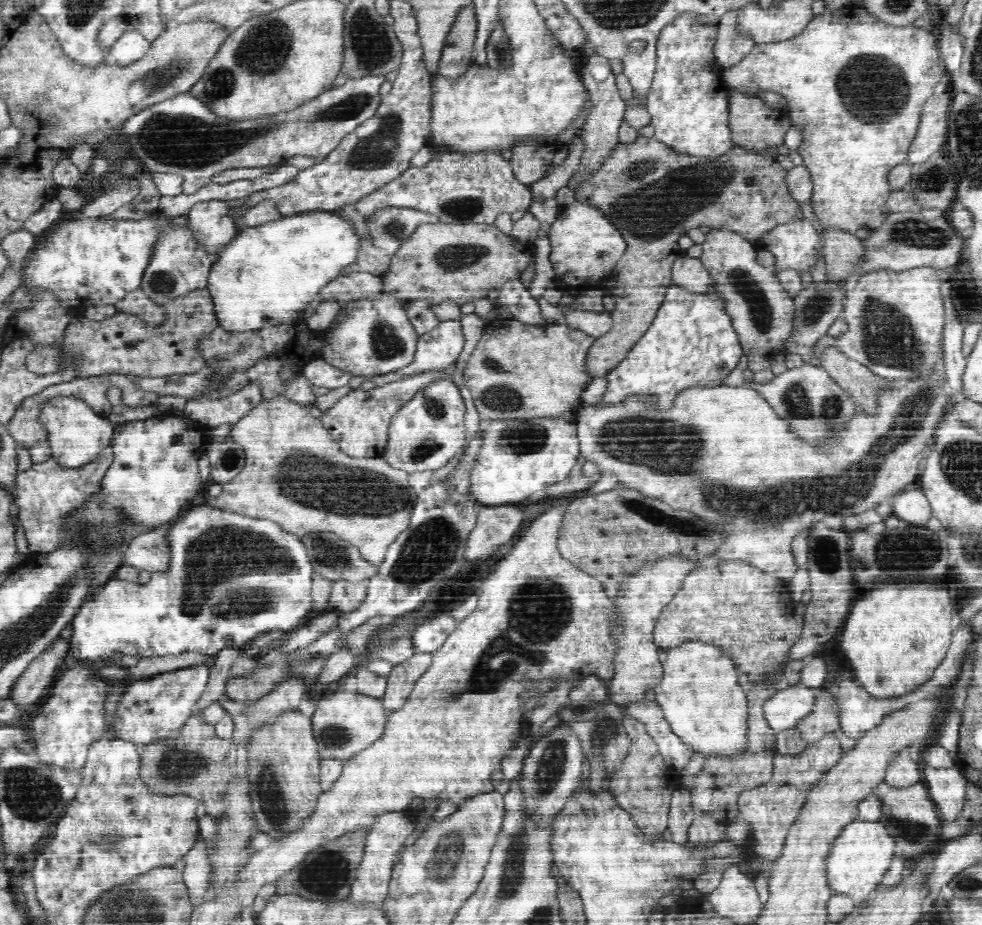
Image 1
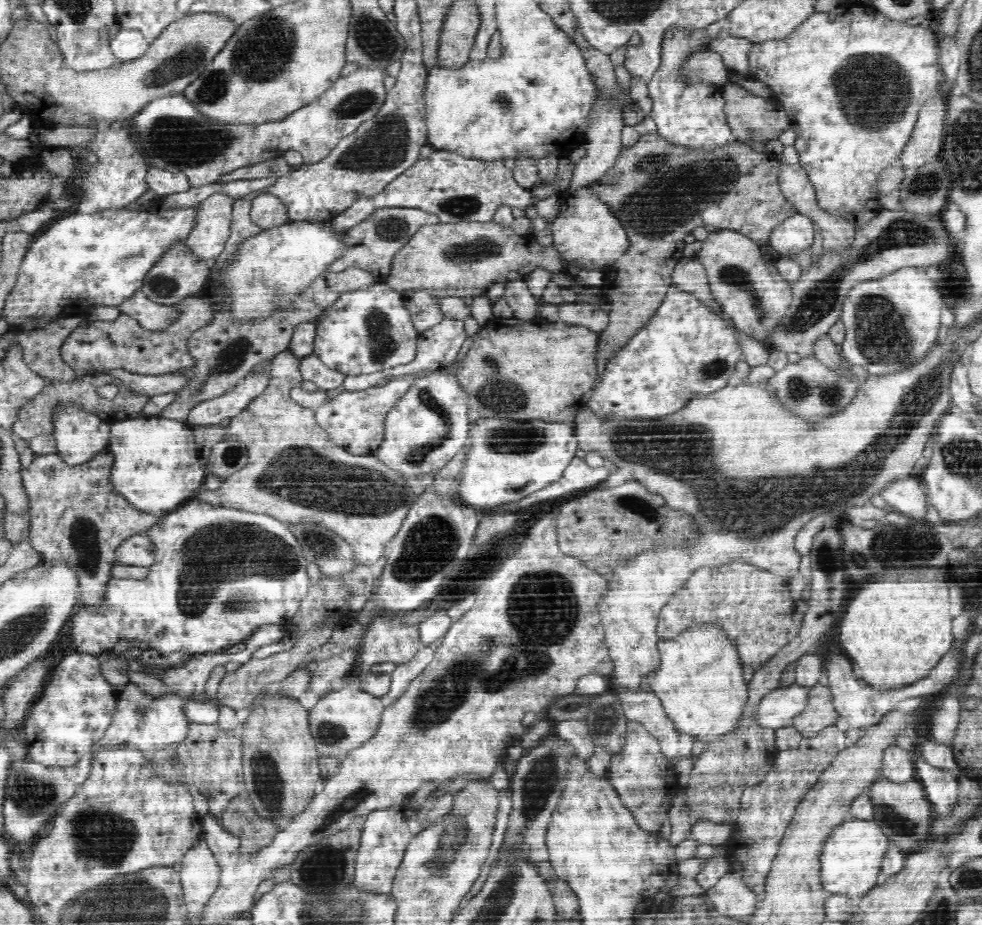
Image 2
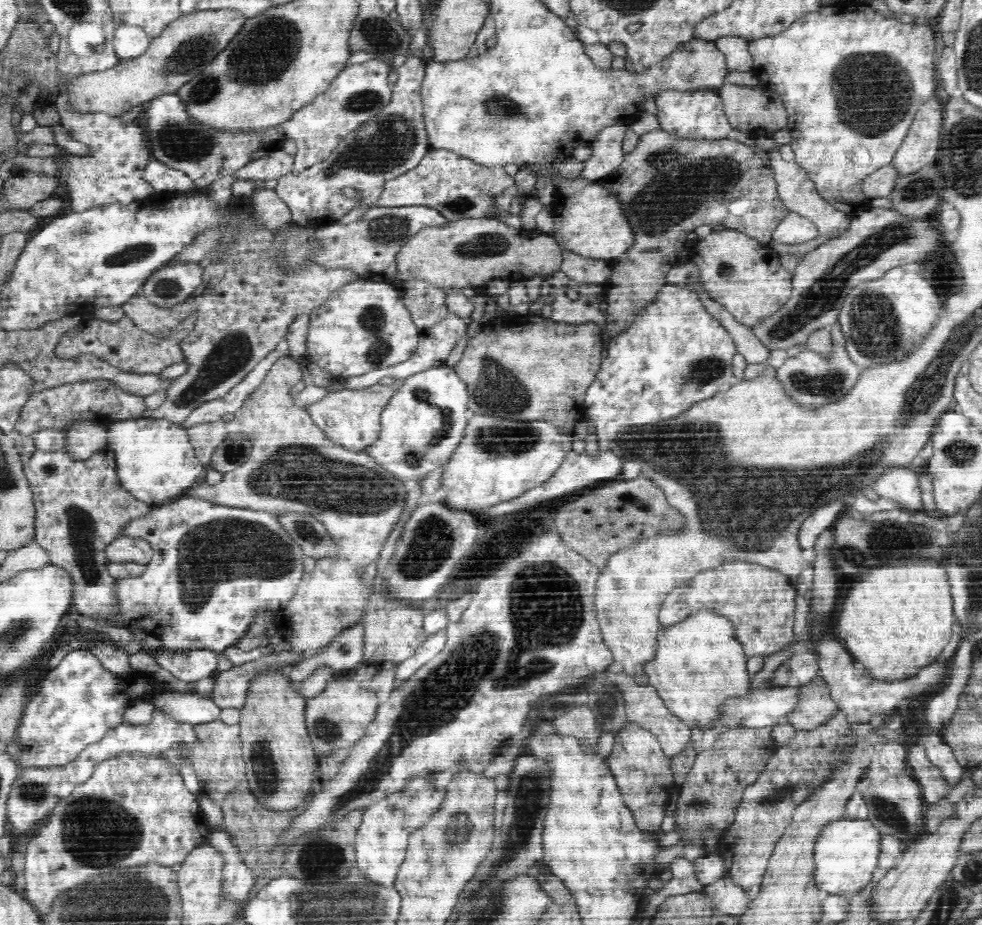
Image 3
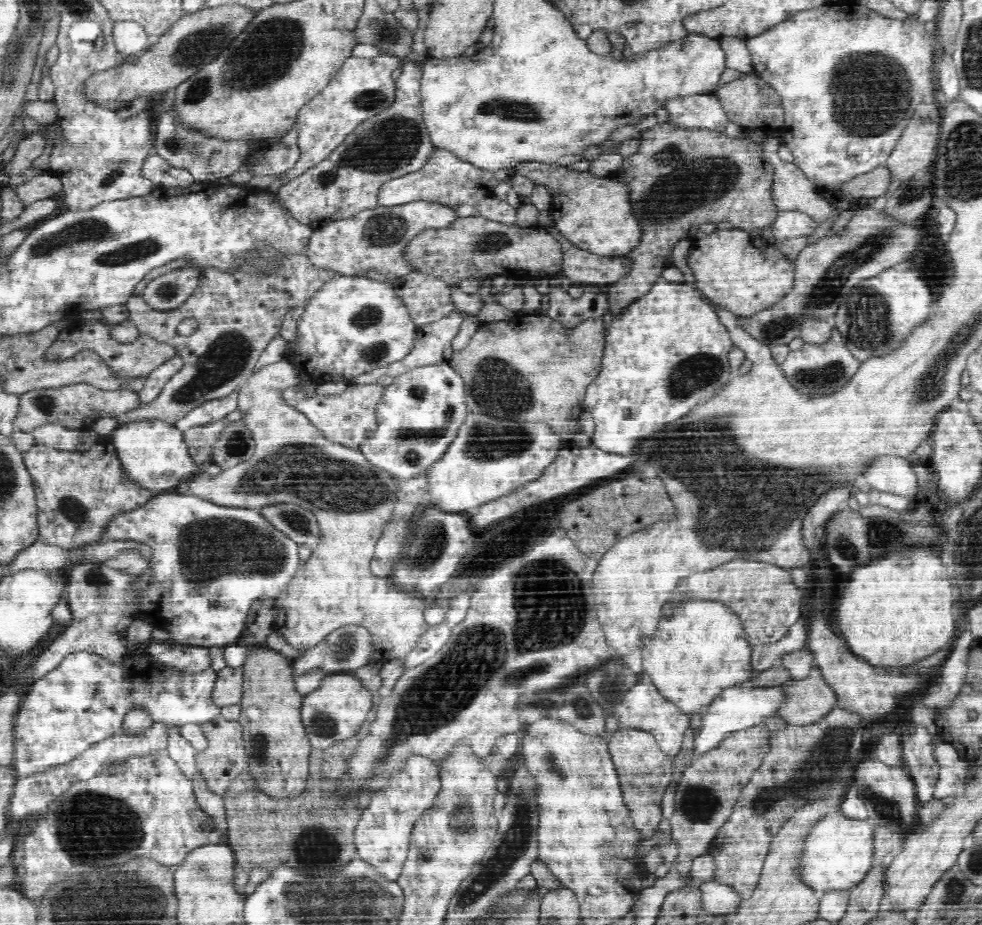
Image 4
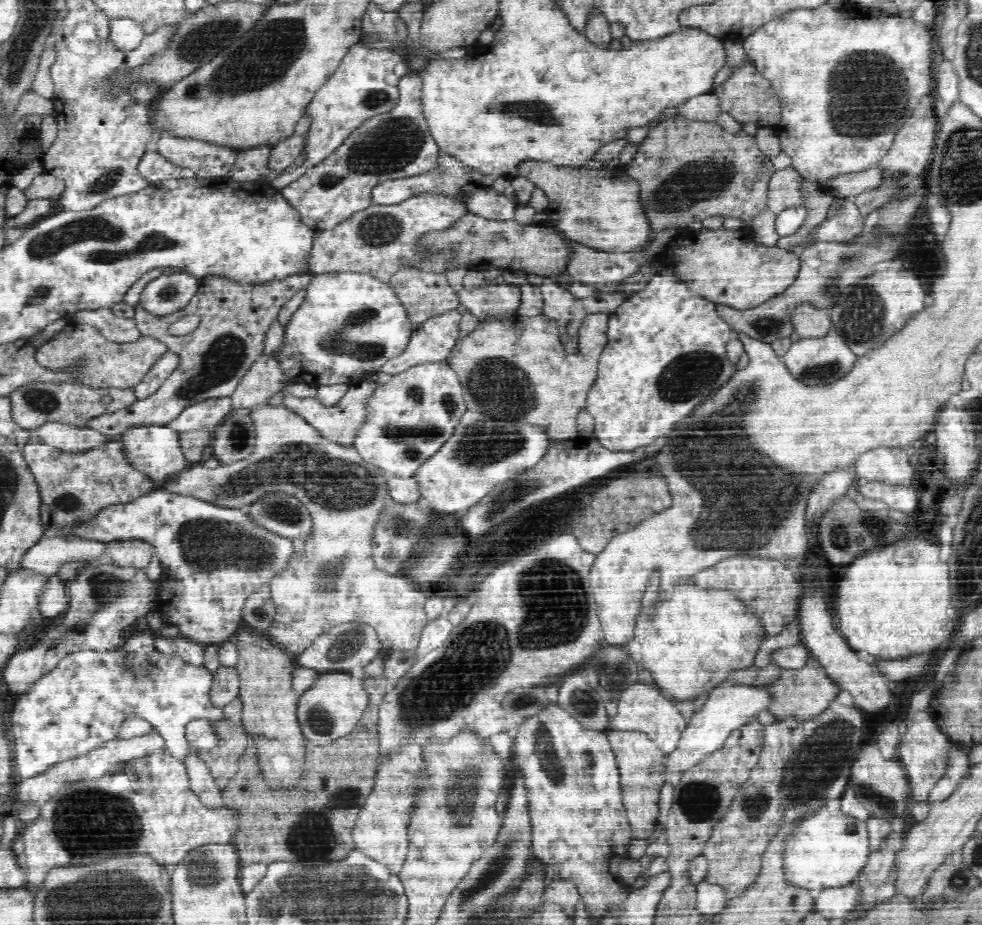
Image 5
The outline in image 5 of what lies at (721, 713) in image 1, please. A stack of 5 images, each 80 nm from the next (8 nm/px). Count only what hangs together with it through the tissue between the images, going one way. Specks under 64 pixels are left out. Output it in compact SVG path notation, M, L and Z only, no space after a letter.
M657 570L650 574L650 588L642 600L644 612L638 612L636 618L634 639L640 643L643 668L651 672L663 694L678 702L694 702L698 695L726 684L730 672L754 665L757 650L766 639L763 624L728 590L702 590L692 586L690 578L680 580L672 598L654 608L658 574Z

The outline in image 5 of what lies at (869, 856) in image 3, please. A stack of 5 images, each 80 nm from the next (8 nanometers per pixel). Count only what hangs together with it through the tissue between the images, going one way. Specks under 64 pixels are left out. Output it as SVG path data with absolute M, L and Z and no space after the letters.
M818 810L814 816L806 818L798 832L786 842L786 854L784 854L784 868L786 878L794 886L802 886L806 890L824 890L834 886L847 886L859 878L867 866L870 856L868 844L868 829L866 821L858 820L847 814L832 814L826 810Z

